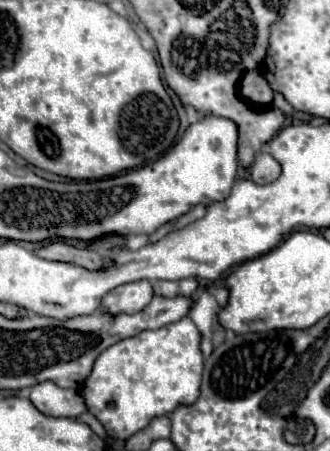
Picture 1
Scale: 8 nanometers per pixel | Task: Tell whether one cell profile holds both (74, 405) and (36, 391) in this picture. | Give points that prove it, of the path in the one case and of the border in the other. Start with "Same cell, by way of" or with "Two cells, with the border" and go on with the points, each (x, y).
Same cell, by way of (42, 397)

